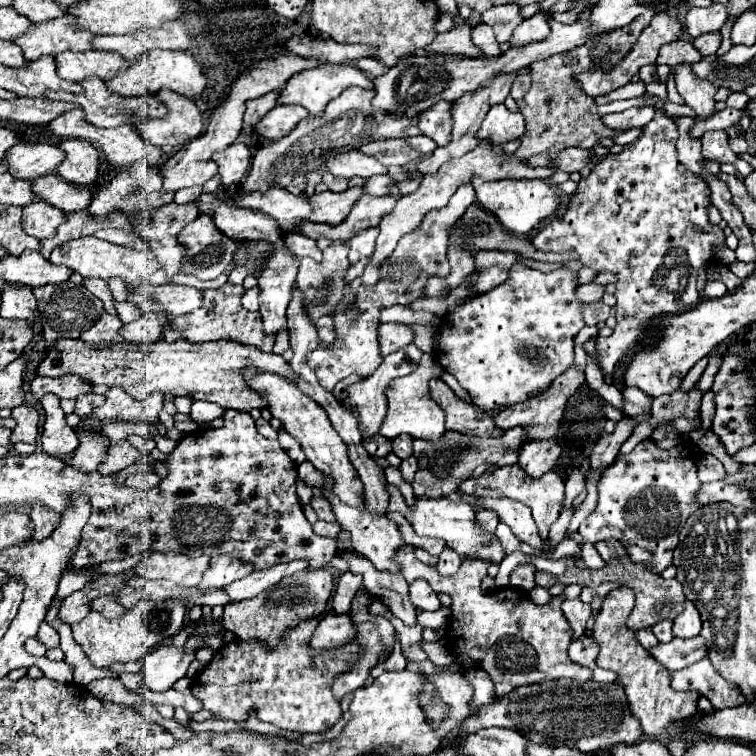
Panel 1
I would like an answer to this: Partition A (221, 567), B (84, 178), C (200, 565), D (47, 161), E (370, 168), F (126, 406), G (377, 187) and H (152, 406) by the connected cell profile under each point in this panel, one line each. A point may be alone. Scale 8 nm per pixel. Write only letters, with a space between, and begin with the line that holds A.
A
B
C
D
E
F H
G

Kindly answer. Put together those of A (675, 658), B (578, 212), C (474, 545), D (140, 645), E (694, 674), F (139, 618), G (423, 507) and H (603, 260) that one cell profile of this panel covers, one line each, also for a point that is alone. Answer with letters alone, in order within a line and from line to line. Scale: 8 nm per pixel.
A
B H
C G
D F
E

